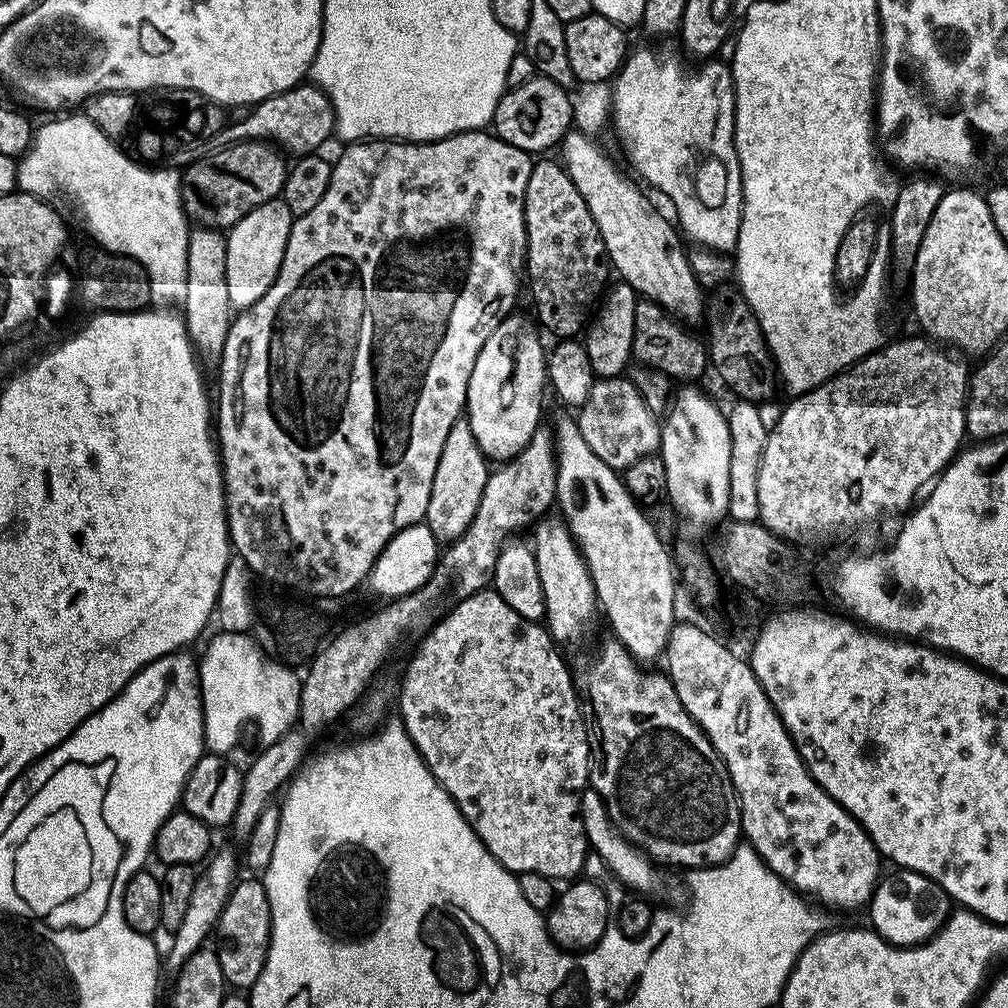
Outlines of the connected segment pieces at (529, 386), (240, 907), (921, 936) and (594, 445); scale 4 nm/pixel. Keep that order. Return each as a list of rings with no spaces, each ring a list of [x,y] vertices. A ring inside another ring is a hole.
[[[509,314],[503,322],[497,324],[494,334],[490,334],[490,338],[486,338],[486,346],[482,346],[482,350],[478,354],[478,362],[474,362],[474,374],[470,374],[466,419],[470,422],[470,430],[474,430],[474,438],[478,438],[478,446],[492,462],[507,462],[519,454],[530,442],[530,438],[534,438],[534,430],[541,427],[542,424],[540,403],[544,400],[544,392],[546,396],[546,344],[540,341],[541,333],[538,331],[537,321],[531,315],[528,315],[529,317],[516,315]]]
[[[241,879],[232,887],[226,910],[222,910],[222,918],[216,923],[214,933],[214,947],[218,962],[222,962],[224,983],[231,987],[233,984],[236,987],[233,989],[236,990],[255,989],[258,978],[264,975],[264,967],[268,961],[268,944],[272,941],[270,898],[264,889],[263,879],[252,879],[256,880]]]
[[[892,870],[877,883],[866,913],[872,921],[873,932],[888,941],[889,944],[915,946],[936,935],[950,915],[950,897],[930,878],[917,872]]]
[[[623,375],[605,376],[593,383],[586,402],[578,410],[578,423],[590,450],[594,450],[594,454],[611,468],[623,470],[630,466],[630,462],[655,456],[660,451],[661,421]]]

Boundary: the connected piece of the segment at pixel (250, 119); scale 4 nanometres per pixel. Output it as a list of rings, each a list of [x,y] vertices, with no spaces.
[[[301,82],[295,88],[266,98],[261,104],[251,105],[241,120],[229,123],[218,133],[221,145],[241,144],[243,140],[262,140],[282,146],[289,157],[310,156],[321,151],[336,131],[336,115],[327,94],[311,82]]]

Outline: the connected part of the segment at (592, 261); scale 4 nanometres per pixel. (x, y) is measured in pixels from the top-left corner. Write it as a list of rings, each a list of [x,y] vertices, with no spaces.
[[[540,158],[533,163],[524,199],[524,217],[528,227],[526,288],[532,291],[532,304],[536,307],[534,316],[539,327],[545,333],[553,332],[553,337],[556,338],[576,338],[585,331],[590,313],[597,307],[609,283],[608,251],[602,242],[598,222],[594,222],[594,214],[590,214],[590,206],[586,206],[586,198],[578,194],[578,186],[574,186],[574,182],[569,178],[567,168],[559,159],[544,159],[548,158]]]

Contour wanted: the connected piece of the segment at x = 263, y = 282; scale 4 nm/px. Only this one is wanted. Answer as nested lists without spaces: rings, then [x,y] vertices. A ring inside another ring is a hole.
[[[277,198],[250,210],[246,218],[227,229],[226,290],[230,292],[233,309],[243,310],[254,306],[254,302],[258,302],[258,298],[270,290],[282,266],[293,219],[292,211],[285,206],[283,199]]]

